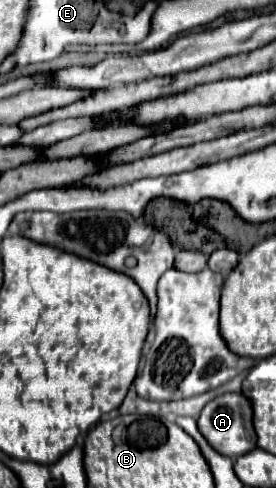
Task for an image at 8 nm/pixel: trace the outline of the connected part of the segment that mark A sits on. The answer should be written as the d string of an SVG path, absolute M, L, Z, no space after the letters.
M225 393L207 403L199 415L197 425L209 445L225 457L237 459L239 455L245 455L257 447L257 435L251 423L251 405L249 399L245 399L241 393Z

